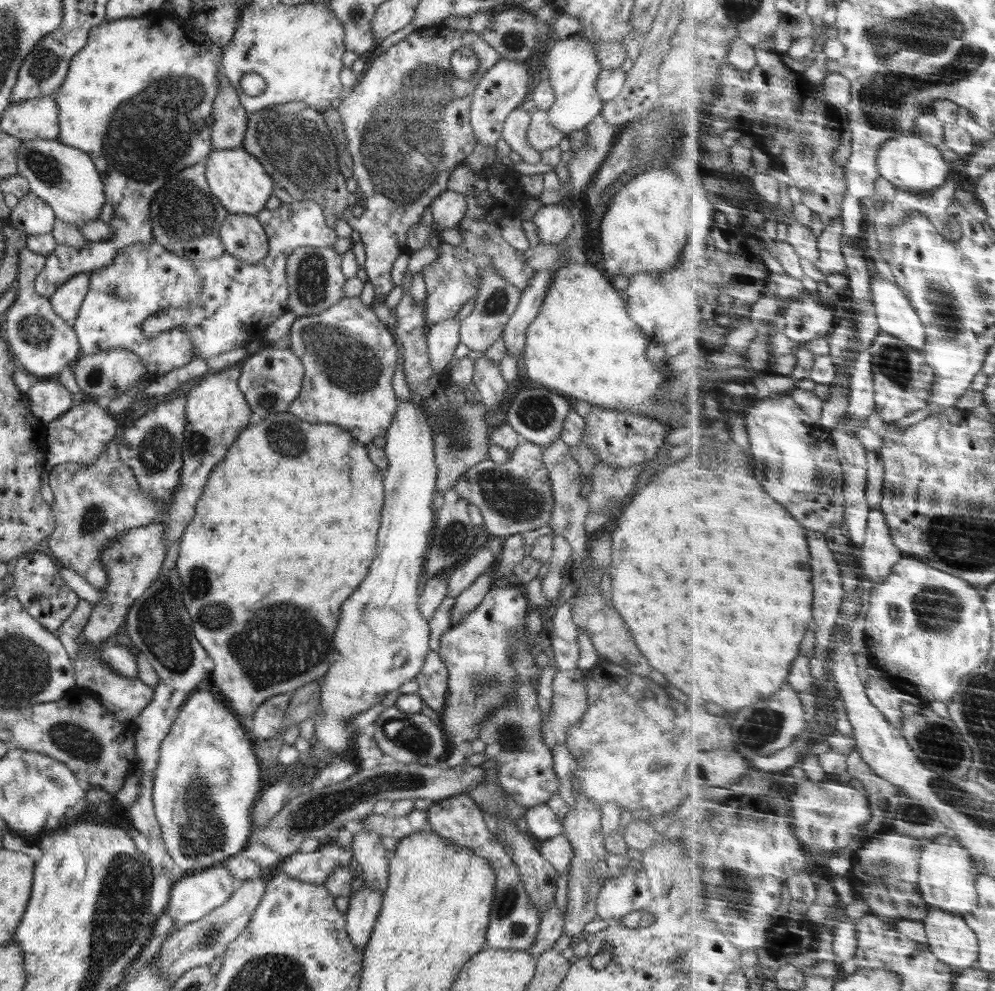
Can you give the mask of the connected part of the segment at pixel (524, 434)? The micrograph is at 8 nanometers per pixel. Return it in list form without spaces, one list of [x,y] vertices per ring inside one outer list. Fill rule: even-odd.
[[[542,388],[521,390],[512,400],[512,404],[510,404],[508,412],[506,412],[506,420],[521,436],[522,440],[532,442],[534,445],[544,448],[557,439],[561,439],[564,420],[566,420],[571,408],[571,399],[559,395],[555,391],[542,390]]]

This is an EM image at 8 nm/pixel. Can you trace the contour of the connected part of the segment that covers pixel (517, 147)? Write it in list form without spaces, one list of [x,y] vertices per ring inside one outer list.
[[[515,108],[504,121],[501,137],[508,143],[514,152],[528,164],[541,163],[540,153],[530,146],[527,139],[527,130],[531,123],[531,113]]]

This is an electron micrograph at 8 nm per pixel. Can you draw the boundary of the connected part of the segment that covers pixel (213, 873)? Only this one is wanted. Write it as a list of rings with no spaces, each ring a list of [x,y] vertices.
[[[224,863],[192,871],[184,874],[171,885],[170,898],[164,912],[171,916],[177,926],[186,926],[186,924],[201,920],[205,914],[222,906],[232,896],[236,886],[233,874]]]

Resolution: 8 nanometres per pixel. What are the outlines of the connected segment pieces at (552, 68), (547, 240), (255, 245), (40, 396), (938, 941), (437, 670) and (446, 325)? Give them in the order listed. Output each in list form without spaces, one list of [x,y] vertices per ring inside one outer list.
[[[582,36],[556,40],[545,58],[546,68],[550,71],[548,82],[555,94],[554,104],[547,110],[549,121],[554,128],[563,132],[564,136],[569,132],[586,128],[595,116],[601,114],[604,107],[604,102],[596,90],[596,81],[602,69],[595,53],[598,41],[600,40],[591,41]]]
[[[542,205],[533,216],[540,244],[559,244],[572,233],[574,213],[566,206]]]
[[[229,213],[219,236],[225,252],[242,262],[258,264],[269,249],[266,232],[255,215]]]
[[[58,380],[38,381],[26,393],[29,409],[35,418],[46,425],[56,417],[62,416],[72,404],[72,393]]]
[[[932,908],[924,924],[930,948],[938,958],[959,970],[969,969],[979,962],[979,936],[965,916]]]
[[[431,651],[426,657],[426,661],[424,661],[424,665],[422,665],[422,669],[420,673],[416,676],[414,680],[418,686],[418,695],[422,698],[422,701],[428,705],[433,711],[441,713],[443,708],[445,707],[445,696],[448,691],[448,670],[444,665],[444,662],[440,659],[440,654]]]
[[[456,316],[428,327],[427,351],[429,352],[431,367],[437,373],[442,372],[455,357],[454,351],[461,343],[459,339],[460,321]]]

